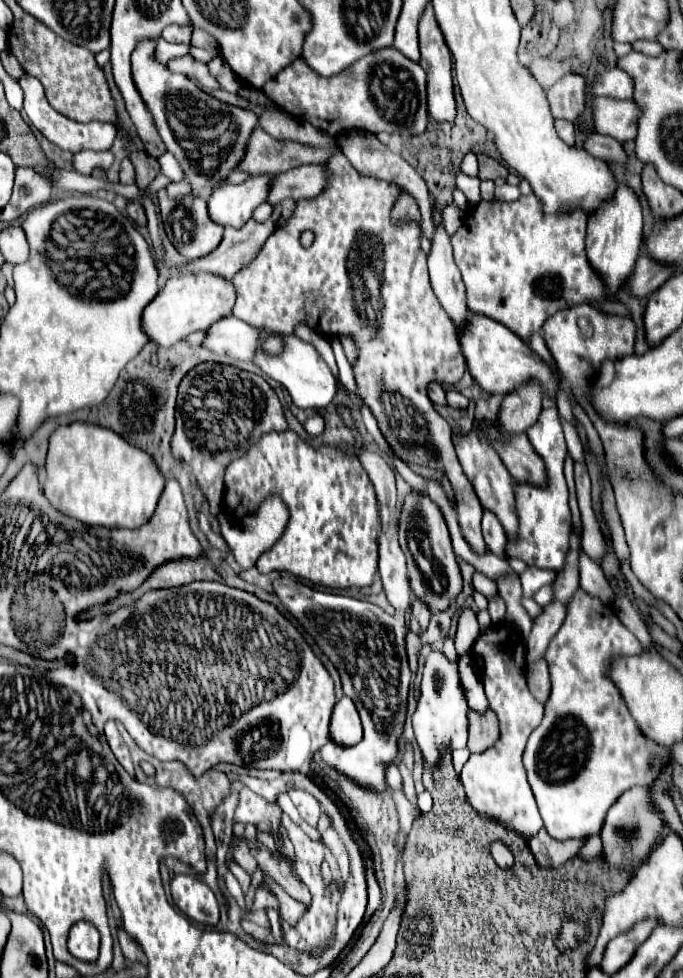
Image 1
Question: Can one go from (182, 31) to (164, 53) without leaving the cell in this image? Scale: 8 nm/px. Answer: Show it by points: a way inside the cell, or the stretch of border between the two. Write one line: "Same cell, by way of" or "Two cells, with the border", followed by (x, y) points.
Two cells, with the border (161, 37), (164, 40), (166, 40), (166, 42), (169, 43), (180, 43), (190, 45)

